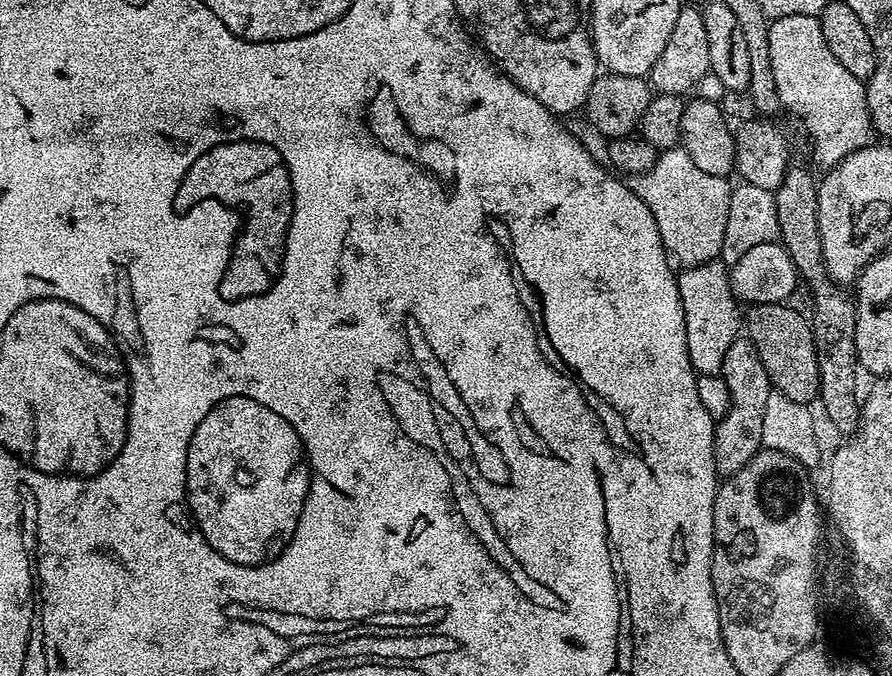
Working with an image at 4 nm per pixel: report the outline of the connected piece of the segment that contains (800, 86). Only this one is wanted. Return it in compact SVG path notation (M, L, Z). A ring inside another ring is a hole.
M806 14L776 16L768 25L768 37L778 98L785 109L789 108L804 123L812 139L812 156L821 164L821 169L832 168L854 150L873 143L865 81L854 78L854 74L830 54L830 46L826 46L826 38L822 38L819 19Z

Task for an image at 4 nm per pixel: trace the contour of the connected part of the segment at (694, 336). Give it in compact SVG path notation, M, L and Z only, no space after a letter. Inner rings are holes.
M717 258L693 268L684 268L676 277L676 285L686 318L686 350L690 354L692 369L699 375L720 375L730 342L737 340L742 332L742 308L732 295L729 265Z

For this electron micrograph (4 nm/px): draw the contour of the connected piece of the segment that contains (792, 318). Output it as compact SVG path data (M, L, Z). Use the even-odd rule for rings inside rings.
M787 303L751 305L746 312L746 339L752 343L754 350L758 350L758 358L762 358L762 366L766 366L773 389L794 402L808 406L817 399L820 391L812 325L805 313L803 316L788 307Z

